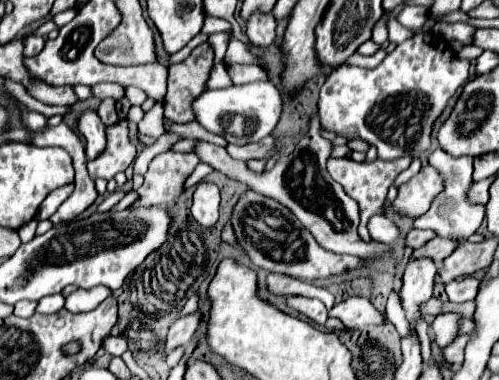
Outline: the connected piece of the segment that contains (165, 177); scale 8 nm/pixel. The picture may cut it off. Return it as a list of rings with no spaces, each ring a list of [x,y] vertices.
[[[169,150],[156,155],[150,161],[142,187],[138,189],[140,199],[136,199],[130,209],[174,205],[178,195],[184,191],[182,189],[184,179],[194,171],[198,163],[200,159],[194,152],[183,153]]]

